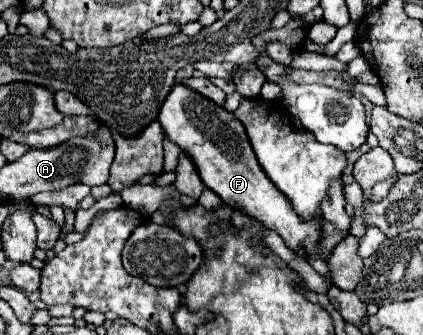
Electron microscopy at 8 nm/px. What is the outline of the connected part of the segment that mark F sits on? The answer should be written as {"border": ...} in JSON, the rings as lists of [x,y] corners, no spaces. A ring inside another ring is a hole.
{"border":[[[176,82],[160,108],[158,122],[162,124],[168,140],[194,162],[206,188],[216,192],[224,204],[232,208],[236,206],[240,212],[278,232],[290,250],[296,250],[296,246],[302,244],[306,254],[324,258],[324,254],[316,248],[320,240],[320,222],[300,222],[300,218],[296,218],[294,210],[288,206],[288,198],[284,198],[284,194],[280,194],[280,190],[268,182],[264,170],[260,170],[244,126],[234,118],[232,112],[216,106],[216,102],[204,98],[196,90]]]}

